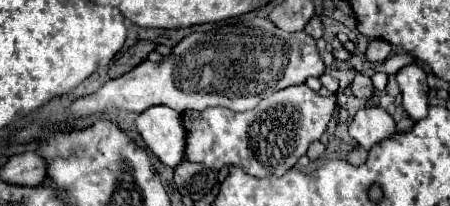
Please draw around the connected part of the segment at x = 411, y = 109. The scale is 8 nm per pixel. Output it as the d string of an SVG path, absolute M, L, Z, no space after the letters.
M408 65L400 69L396 81L402 91L402 107L412 121L420 121L428 113L428 85L426 73L418 65Z

